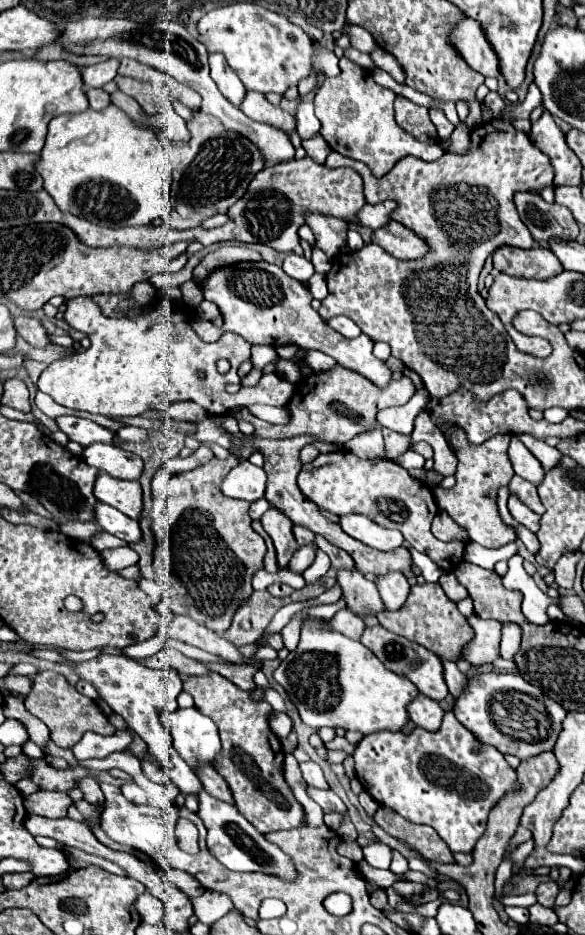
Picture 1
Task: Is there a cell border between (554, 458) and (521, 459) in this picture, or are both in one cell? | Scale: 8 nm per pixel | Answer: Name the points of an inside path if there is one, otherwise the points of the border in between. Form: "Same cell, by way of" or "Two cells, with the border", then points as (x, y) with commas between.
Two cells, with the border (517, 435), (520, 441), (529, 449), (529, 452), (532, 452), (532, 455), (540, 461), (545, 471)

